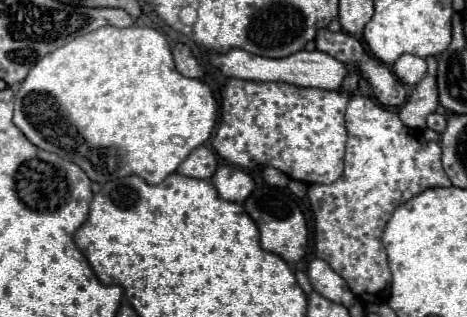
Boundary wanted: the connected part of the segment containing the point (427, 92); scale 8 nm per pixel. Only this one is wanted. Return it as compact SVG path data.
M428 57L428 71L426 77L416 85L408 103L400 111L400 119L406 127L412 129L426 129L426 117L436 111L438 107L438 91L436 91L436 59Z

